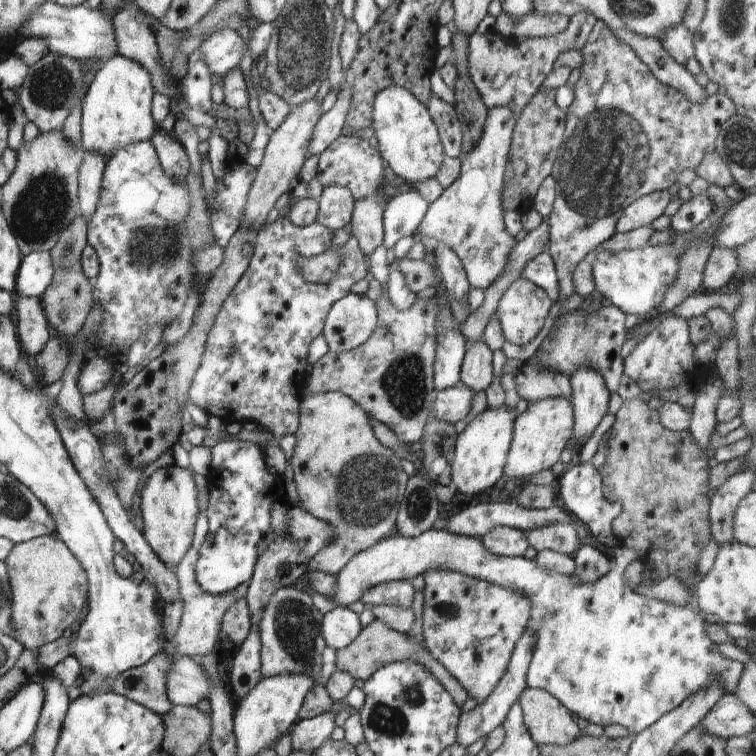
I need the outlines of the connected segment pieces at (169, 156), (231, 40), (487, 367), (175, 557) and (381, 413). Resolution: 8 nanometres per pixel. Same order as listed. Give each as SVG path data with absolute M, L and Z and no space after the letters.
M156 132L149 140L156 149L160 164L166 174L185 184L189 172L189 158L184 147L172 133Z
M233 29L213 32L200 46L200 58L205 60L211 74L223 77L232 67L239 66L248 42Z
M482 341L467 344L467 351L464 355L460 369L461 382L474 392L485 391L494 378L492 373L493 352Z
M170 465L148 473L140 498L141 516L144 519L142 534L158 558L168 567L176 566L192 546L195 522L199 513L197 488L192 472Z
M388 294L376 301L377 325L370 338L349 351L333 353L328 351L314 364L313 371L309 373L306 394L315 395L324 391L338 391L352 398L368 416L375 418L392 431L398 440L406 445L412 445L421 440L423 428L432 410L437 392L433 383L433 364L435 359L436 337L435 322L437 313L437 298L417 298L415 303L407 310L401 311L389 300Z

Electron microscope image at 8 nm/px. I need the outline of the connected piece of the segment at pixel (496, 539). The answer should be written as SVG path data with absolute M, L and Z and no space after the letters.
M495 526L480 538L486 550L495 555L524 557L529 542L523 531L503 526Z

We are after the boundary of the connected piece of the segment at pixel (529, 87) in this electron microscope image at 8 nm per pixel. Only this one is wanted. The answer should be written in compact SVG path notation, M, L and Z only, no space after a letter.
M580 11L569 17L568 26L562 32L549 37L534 37L519 44L508 44L498 33L481 35L474 31L469 36L467 65L486 108L508 107L514 113L514 118L518 118L522 108L550 74L558 55L570 49L581 50L596 21L593 14Z

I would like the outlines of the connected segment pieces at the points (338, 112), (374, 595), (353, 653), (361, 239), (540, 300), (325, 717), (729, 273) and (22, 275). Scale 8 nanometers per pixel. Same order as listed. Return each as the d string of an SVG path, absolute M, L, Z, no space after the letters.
M340 90L337 100L330 110L321 114L312 131L306 156L318 156L328 145L331 145L338 135L342 134L344 121L351 105L351 91Z
M390 581L368 589L361 601L366 606L385 604L409 609L414 598L414 587L408 581Z
M374 619L368 626L365 626L360 634L348 646L336 650L336 668L338 671L344 671L351 674L356 680L368 680L373 672L376 672L385 664L399 661L414 659L422 666L426 667L437 679L438 682L448 691L456 706L461 706L466 702L469 694L460 686L460 683L438 662L424 647L424 644L419 645L411 641L405 634L396 632L387 624L384 624L378 619Z
M384 189L388 194L374 194L355 203L348 231L356 237L360 250L369 257L383 244L383 212L395 191Z
M518 277L513 280L503 292L497 304L497 317L499 318L505 340L518 346L528 344L542 330L548 311L552 308L553 300L545 290L539 286Z
M338 701L334 703L326 712L309 719L299 719L291 728L292 748L297 751L315 751L327 738L331 738L332 730L334 730L334 717L344 708L350 714L360 712L347 704L347 701Z
M716 245L711 250L703 272L703 291L718 290L738 275L739 264L734 249Z
M36 251L21 258L17 270L15 295L23 297L41 297L50 286L54 267L49 252Z

